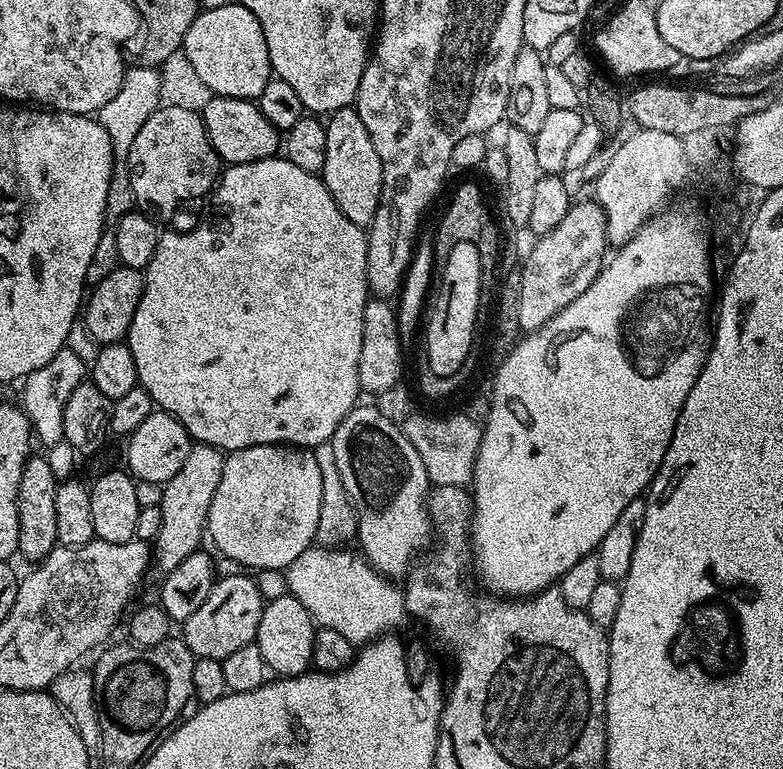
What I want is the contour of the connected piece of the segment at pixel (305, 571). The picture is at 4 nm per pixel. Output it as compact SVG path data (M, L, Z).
M313 546L298 554L284 572L288 583L287 595L298 598L321 628L338 630L357 646L372 643L391 633L392 628L406 620L404 594L389 577L376 571L359 551L347 547L322 548Z

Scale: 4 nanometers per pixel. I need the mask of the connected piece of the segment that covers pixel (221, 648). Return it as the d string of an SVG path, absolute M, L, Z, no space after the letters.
M251 575L220 576L210 594L206 594L206 602L202 602L202 606L198 606L198 610L194 610L194 614L183 621L184 645L191 650L193 657L225 660L230 654L234 654L234 650L255 641L265 603Z

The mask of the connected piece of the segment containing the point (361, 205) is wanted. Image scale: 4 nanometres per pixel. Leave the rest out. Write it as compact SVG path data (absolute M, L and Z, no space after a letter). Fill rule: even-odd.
M355 107L339 108L326 120L326 162L322 173L324 184L330 190L338 210L350 218L359 228L367 229L378 210L382 194L382 162L362 118L358 118Z

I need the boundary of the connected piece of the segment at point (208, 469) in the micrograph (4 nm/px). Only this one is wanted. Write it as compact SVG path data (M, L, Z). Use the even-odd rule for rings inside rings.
M193 443L190 454L186 454L186 462L182 462L182 470L174 474L164 485L162 502L162 526L154 541L154 564L167 574L178 566L178 562L190 558L201 547L200 539L205 539L208 526L210 502L214 502L214 490L218 490L218 481L222 479L222 466L225 453L209 444Z

